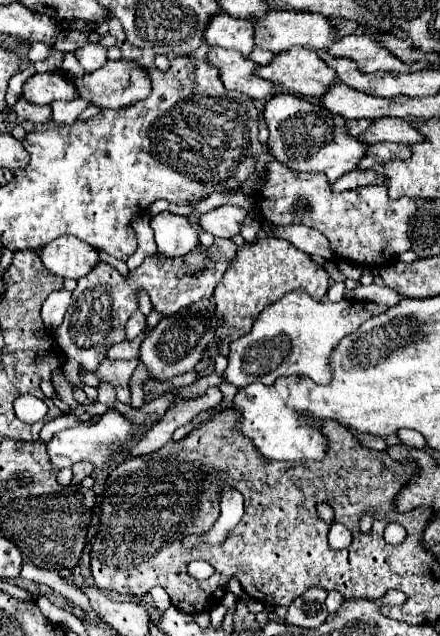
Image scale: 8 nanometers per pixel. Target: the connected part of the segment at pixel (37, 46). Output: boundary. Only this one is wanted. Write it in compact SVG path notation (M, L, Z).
M42 42L33 43L28 53L28 59L33 63L39 59L46 59L53 47L48 46Z

